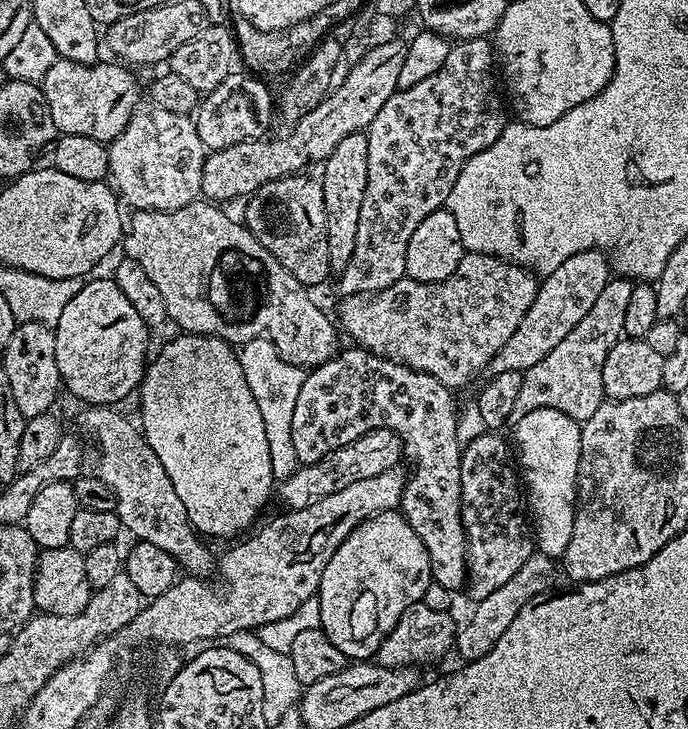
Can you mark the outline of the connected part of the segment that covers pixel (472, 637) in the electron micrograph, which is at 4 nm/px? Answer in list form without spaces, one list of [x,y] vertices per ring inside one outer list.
[[[537,550],[530,558],[526,558],[526,562],[522,562],[522,566],[514,573],[514,578],[507,580],[503,586],[498,586],[494,594],[475,601],[473,608],[476,609],[473,610],[472,617],[465,624],[461,623],[456,633],[454,648],[457,653],[460,651],[461,661],[477,660],[482,658],[482,654],[490,654],[490,650],[494,650],[494,642],[498,642],[498,638],[506,634],[510,622],[514,622],[518,610],[522,610],[522,606],[526,606],[526,602],[535,596],[544,596],[549,591],[547,588],[555,582],[556,572],[558,576],[557,561]]]

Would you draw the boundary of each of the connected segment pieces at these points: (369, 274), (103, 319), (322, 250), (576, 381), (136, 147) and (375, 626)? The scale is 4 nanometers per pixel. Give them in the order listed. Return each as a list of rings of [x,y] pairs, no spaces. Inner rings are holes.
[[[479,36],[473,40],[462,40],[452,44],[446,62],[438,74],[430,74],[418,86],[401,88],[390,97],[386,106],[378,110],[374,122],[366,129],[368,138],[368,185],[362,197],[362,210],[358,214],[358,239],[354,241],[354,254],[346,271],[339,273],[341,297],[367,297],[394,286],[394,282],[406,276],[406,246],[410,237],[426,214],[434,214],[445,207],[462,166],[474,158],[486,146],[490,146],[502,134],[506,117],[496,93],[498,80],[492,77],[494,68],[494,44],[491,39]]]
[[[115,279],[91,280],[63,307],[62,316],[54,325],[54,354],[58,354],[58,374],[67,391],[69,388],[88,406],[116,406],[131,392],[133,395],[144,378],[150,360],[150,325],[142,322]]]
[[[308,174],[284,176],[282,179],[271,180],[257,190],[247,201],[242,215],[242,223],[249,228],[302,282],[305,286],[320,284],[330,276],[328,255],[326,254],[326,206],[322,193],[322,186],[317,177],[310,178]]]
[[[627,278],[609,279],[602,294],[598,294],[594,306],[590,306],[586,318],[582,318],[582,322],[578,322],[578,326],[574,326],[574,330],[570,330],[570,334],[566,334],[566,338],[562,338],[562,342],[558,342],[558,346],[554,346],[554,350],[550,350],[550,354],[542,358],[542,362],[534,362],[534,366],[525,370],[514,405],[513,421],[521,420],[526,414],[530,414],[530,410],[558,410],[583,422],[590,418],[590,414],[594,414],[594,410],[598,410],[598,406],[606,399],[602,386],[602,366],[606,363],[606,354],[610,354],[612,347],[624,336],[623,322],[633,285],[633,281]]]
[[[141,106],[130,118],[126,130],[122,130],[122,134],[107,145],[107,149],[110,180],[125,205],[133,204],[133,209],[141,212],[169,212],[182,210],[182,206],[193,204],[200,196],[206,149],[202,146],[202,138],[198,138],[196,121],[191,115],[171,113],[155,106]]]
[[[397,510],[395,512],[383,512],[370,519],[362,521],[356,529],[351,532],[334,550],[330,562],[326,562],[326,570],[322,570],[322,582],[318,599],[320,601],[320,627],[342,650],[342,654],[352,662],[368,662],[375,657],[378,646],[394,630],[398,618],[410,610],[410,606],[421,603],[426,588],[432,583],[432,567],[430,566],[430,554],[414,534],[414,526],[406,522],[404,513]]]

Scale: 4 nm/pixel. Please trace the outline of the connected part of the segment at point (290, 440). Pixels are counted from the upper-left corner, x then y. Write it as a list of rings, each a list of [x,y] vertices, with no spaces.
[[[251,340],[239,345],[238,355],[242,362],[242,374],[246,374],[246,383],[250,386],[250,394],[254,394],[254,402],[258,402],[262,422],[266,425],[266,442],[270,442],[273,477],[277,481],[285,480],[298,467],[294,437],[290,429],[294,423],[294,406],[298,402],[298,394],[306,375],[305,369],[287,364],[269,340]]]

